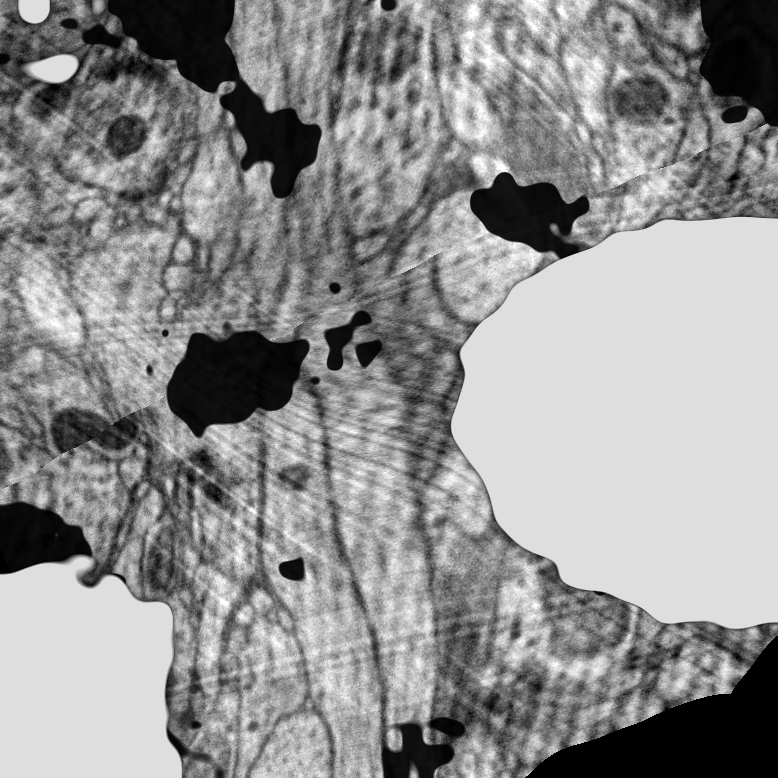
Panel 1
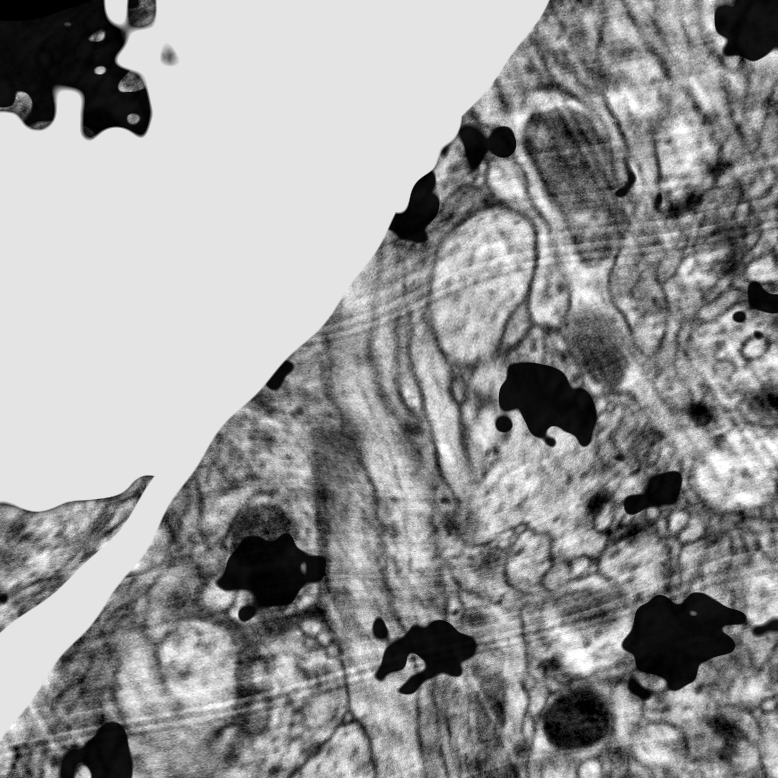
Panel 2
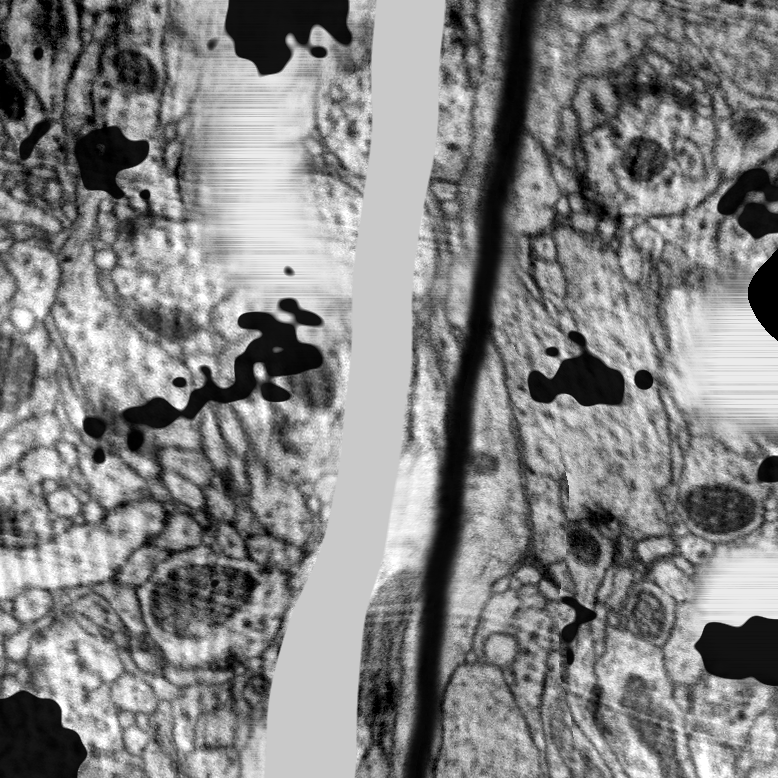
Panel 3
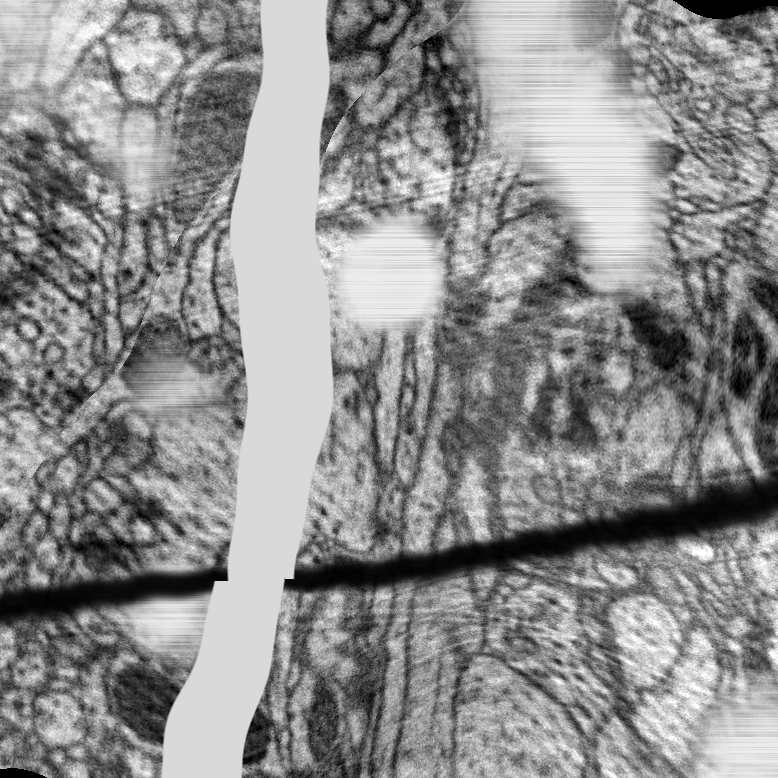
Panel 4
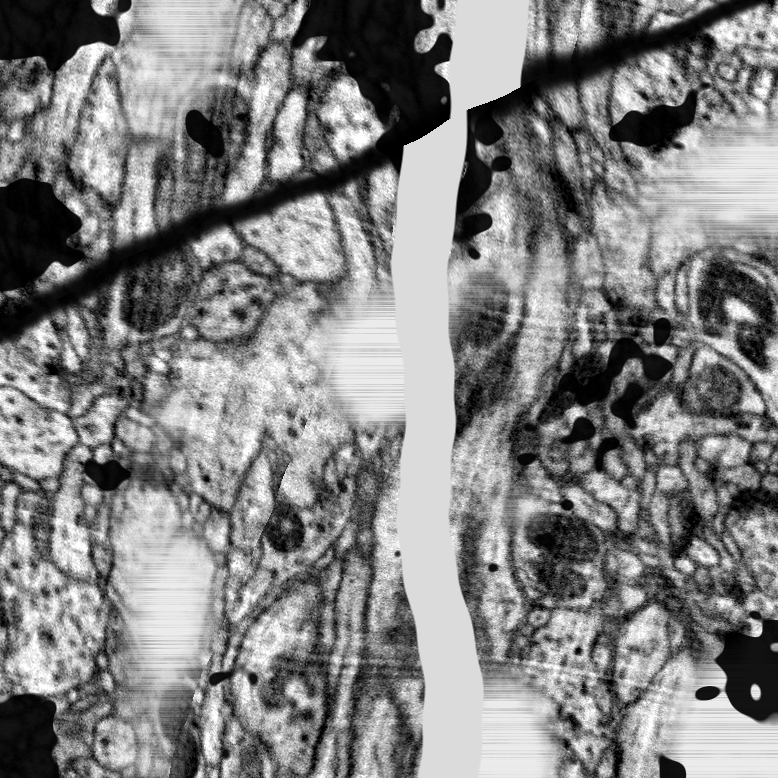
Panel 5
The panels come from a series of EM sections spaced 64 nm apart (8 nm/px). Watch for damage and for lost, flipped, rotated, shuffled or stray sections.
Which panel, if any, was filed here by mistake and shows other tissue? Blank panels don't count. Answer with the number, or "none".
none

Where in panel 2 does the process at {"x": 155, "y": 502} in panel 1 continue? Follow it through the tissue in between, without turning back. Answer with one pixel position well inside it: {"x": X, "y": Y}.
{"x": 155, "y": 549}

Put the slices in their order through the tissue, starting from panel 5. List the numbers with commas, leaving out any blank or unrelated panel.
5, 4, 2, 3, 1

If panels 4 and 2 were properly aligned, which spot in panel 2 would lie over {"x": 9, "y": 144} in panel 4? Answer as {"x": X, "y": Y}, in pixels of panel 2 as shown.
{"x": 768, "y": 190}

